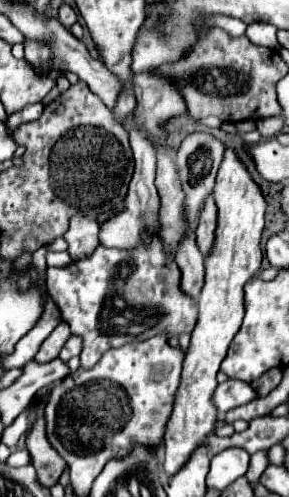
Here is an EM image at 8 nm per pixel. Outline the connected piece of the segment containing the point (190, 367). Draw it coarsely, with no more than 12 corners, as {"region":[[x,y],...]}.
{"region":[[234,150],[212,192],[198,322],[164,434],[174,476],[218,422],[216,374],[260,272],[266,200]]}

